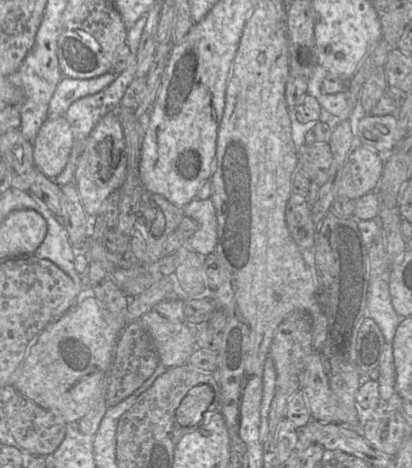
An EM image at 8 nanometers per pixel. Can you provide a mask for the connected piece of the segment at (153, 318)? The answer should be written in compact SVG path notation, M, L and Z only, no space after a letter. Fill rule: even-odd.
M150 310L141 318L156 347L159 361L167 368L189 363L197 349L195 326L172 321Z

